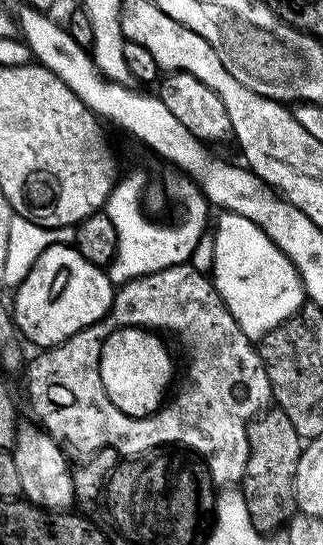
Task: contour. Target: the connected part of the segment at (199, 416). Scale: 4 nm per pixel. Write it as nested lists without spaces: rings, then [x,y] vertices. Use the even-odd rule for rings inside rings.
[[[188,262],[180,263],[177,266],[162,268],[161,271],[150,272],[148,275],[140,275],[136,279],[125,282],[112,295],[112,303],[108,309],[105,318],[98,319],[94,324],[90,324],[85,330],[79,330],[74,336],[70,336],[65,342],[59,342],[57,346],[44,348],[39,351],[40,354],[36,358],[36,366],[32,366],[28,370],[28,394],[36,401],[36,414],[39,425],[47,430],[53,438],[61,443],[73,442],[78,449],[84,453],[84,456],[91,455],[98,450],[115,450],[120,456],[143,456],[149,452],[155,451],[157,448],[183,448],[185,451],[191,452],[193,455],[199,456],[204,465],[208,467],[210,476],[212,477],[212,485],[216,488],[232,488],[244,481],[244,473],[246,472],[246,460],[248,459],[248,425],[252,423],[253,418],[257,414],[269,409],[270,403],[273,401],[272,385],[266,376],[266,368],[264,361],[260,355],[259,349],[254,345],[253,339],[246,336],[246,332],[242,332],[242,328],[238,328],[238,320],[234,320],[234,316],[230,316],[230,308],[226,308],[226,304],[222,300],[222,296],[216,291],[216,283],[212,281],[207,273],[204,274],[198,267],[192,266]],[[134,327],[144,330],[163,332],[173,334],[180,341],[180,346],[184,349],[184,358],[188,363],[184,366],[184,375],[179,375],[178,381],[175,383],[174,392],[176,395],[169,397],[163,403],[159,410],[153,414],[145,416],[142,419],[144,426],[144,438],[124,438],[123,426],[126,424],[124,414],[111,403],[106,392],[103,390],[102,378],[99,376],[99,358],[102,356],[103,342],[110,334],[119,328]]]

